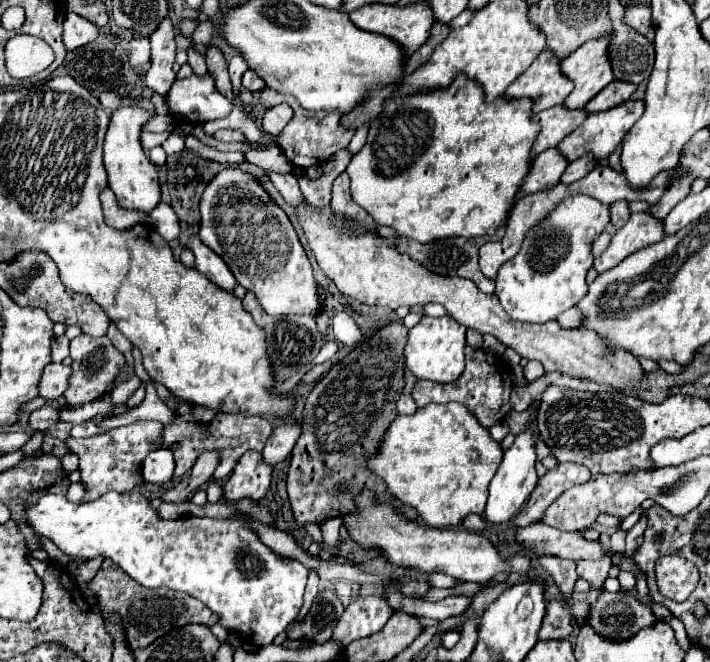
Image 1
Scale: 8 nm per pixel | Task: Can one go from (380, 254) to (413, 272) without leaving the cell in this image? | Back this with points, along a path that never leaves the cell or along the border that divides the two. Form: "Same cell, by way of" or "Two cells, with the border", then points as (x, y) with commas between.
Same cell, by way of (393, 269)

